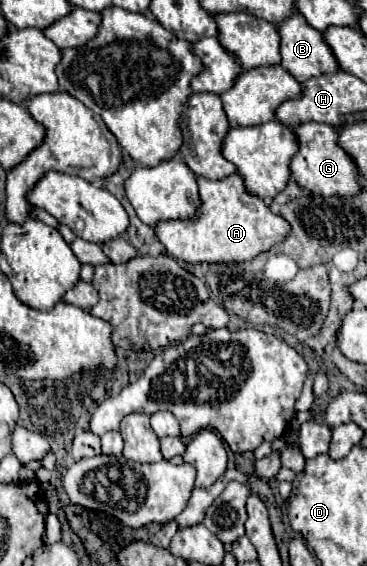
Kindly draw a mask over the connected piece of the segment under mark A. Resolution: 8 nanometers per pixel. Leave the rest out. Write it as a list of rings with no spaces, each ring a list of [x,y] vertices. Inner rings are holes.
[[[238,173],[220,181],[200,177],[198,185],[202,207],[198,209],[196,217],[184,221],[162,221],[156,225],[156,239],[162,241],[172,257],[186,263],[244,263],[288,237],[292,229],[288,221],[272,213],[260,197],[248,193],[244,179]]]

